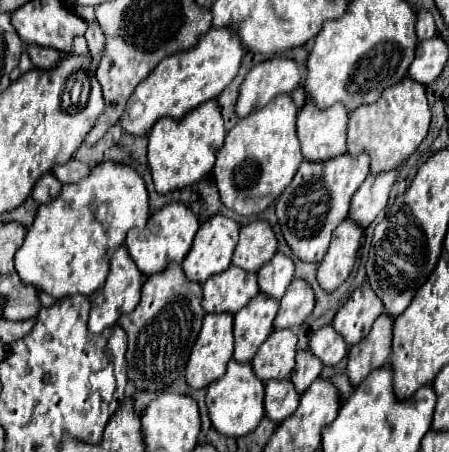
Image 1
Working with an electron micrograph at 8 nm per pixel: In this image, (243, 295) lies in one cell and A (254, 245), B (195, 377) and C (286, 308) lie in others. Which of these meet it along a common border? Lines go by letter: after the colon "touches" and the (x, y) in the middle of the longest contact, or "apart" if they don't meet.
A: touches (243, 268)
B: touches (220, 313)
C: apart

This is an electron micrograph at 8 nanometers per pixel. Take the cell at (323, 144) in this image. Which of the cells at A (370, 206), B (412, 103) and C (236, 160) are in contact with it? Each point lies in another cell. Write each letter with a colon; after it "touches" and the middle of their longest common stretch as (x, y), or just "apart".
A: apart
B: touches (347, 132)
C: touches (297, 136)

